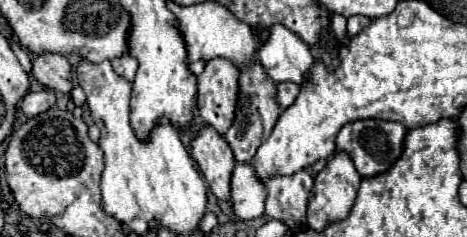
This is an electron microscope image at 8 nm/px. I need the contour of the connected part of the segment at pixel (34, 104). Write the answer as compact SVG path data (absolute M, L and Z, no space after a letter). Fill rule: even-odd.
M52 89L32 91L32 93L26 93L26 97L22 97L20 111L26 117L36 117L36 115L48 111L54 103L56 103L56 97L54 97L54 91Z

